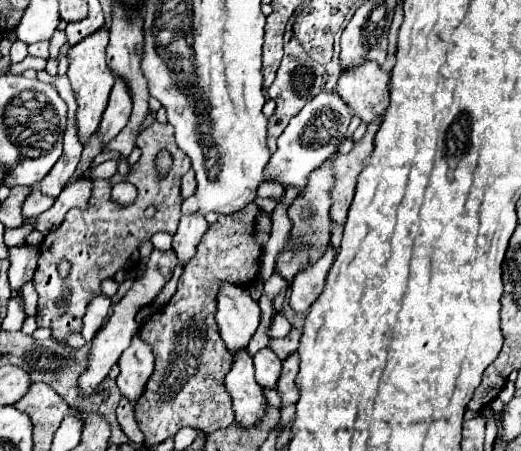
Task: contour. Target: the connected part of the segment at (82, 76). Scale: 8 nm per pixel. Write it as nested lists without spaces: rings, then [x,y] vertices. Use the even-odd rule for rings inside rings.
[[[105,29],[97,31],[97,35],[85,37],[81,43],[69,49],[69,71],[67,77],[71,81],[75,99],[77,99],[77,113],[75,113],[75,125],[77,125],[77,137],[81,145],[85,147],[89,143],[89,137],[97,131],[101,123],[101,115],[107,107],[107,99],[111,93],[111,87],[115,83],[113,75],[109,75],[109,67],[105,63],[105,49],[107,49],[109,33]]]

